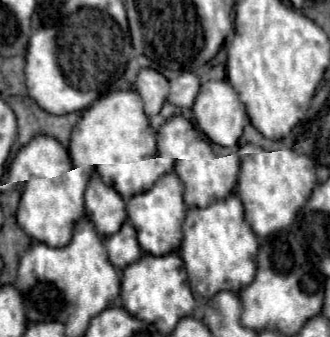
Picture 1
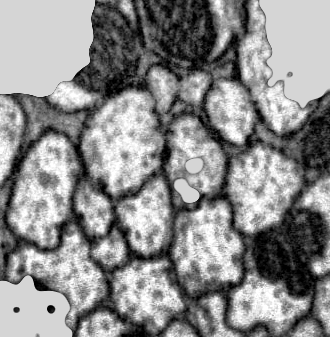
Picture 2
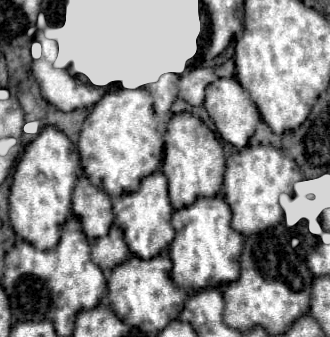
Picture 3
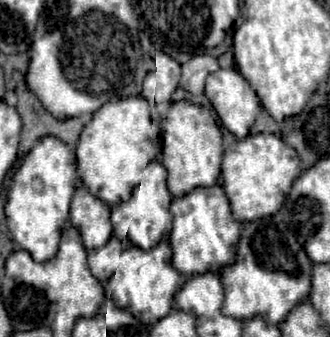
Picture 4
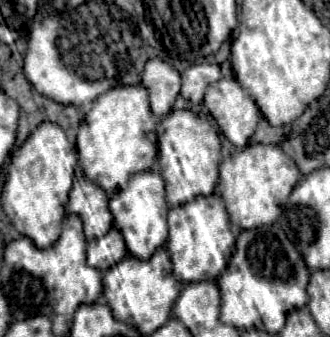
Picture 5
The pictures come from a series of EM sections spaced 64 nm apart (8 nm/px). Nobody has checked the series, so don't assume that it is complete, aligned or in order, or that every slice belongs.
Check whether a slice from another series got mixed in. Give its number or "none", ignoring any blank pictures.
none

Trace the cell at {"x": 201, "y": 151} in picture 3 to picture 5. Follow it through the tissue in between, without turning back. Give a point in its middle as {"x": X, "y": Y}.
{"x": 189, "y": 147}

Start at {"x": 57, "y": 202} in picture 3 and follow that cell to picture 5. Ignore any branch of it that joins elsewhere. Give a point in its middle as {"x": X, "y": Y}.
{"x": 35, "y": 197}

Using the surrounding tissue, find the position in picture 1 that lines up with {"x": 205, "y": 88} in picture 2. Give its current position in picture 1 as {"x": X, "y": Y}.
{"x": 194, "y": 90}

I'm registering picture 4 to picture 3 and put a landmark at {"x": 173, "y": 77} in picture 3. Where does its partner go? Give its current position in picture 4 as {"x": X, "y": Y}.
{"x": 174, "y": 66}

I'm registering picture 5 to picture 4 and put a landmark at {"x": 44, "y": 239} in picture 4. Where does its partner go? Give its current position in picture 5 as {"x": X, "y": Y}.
{"x": 45, "y": 228}

